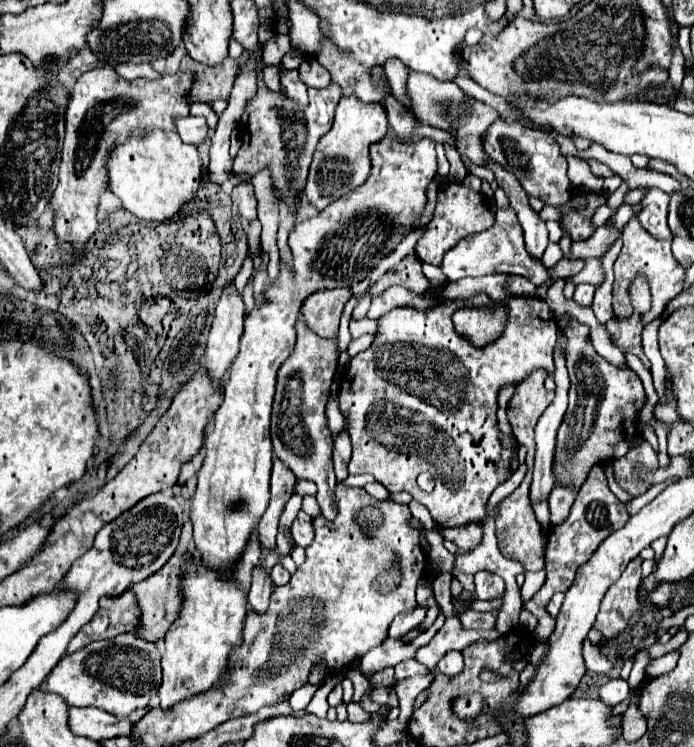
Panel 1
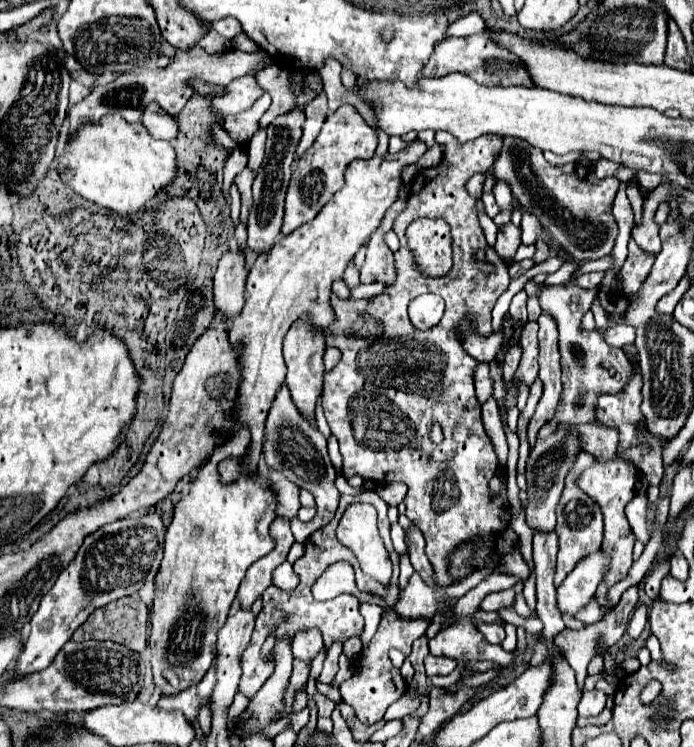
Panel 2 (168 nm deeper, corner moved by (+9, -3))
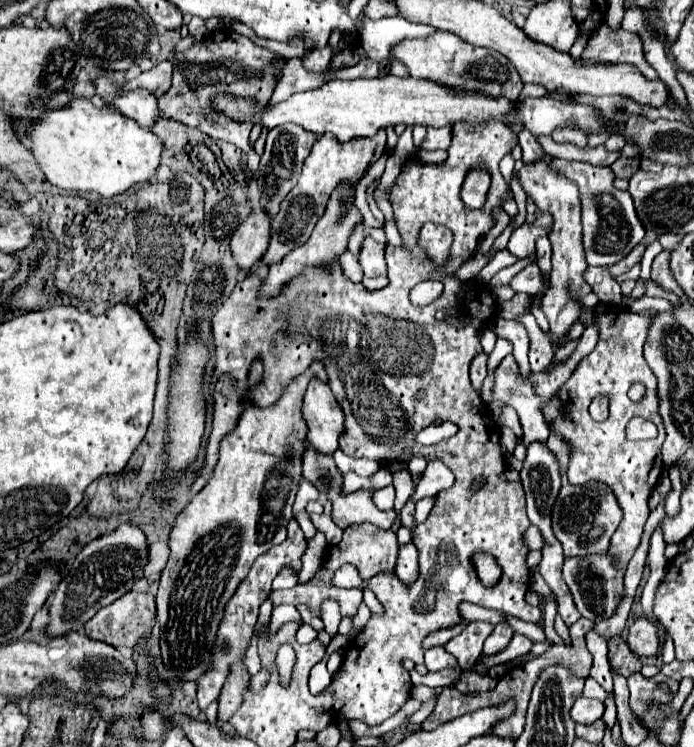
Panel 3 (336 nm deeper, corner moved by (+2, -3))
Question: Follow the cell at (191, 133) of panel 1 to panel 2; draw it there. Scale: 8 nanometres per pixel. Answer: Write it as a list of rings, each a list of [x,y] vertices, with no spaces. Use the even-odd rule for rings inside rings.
[[[148,104],[142,116],[142,124],[148,128],[148,132],[158,140],[176,140],[178,138],[178,122],[170,114],[166,114],[156,104]]]

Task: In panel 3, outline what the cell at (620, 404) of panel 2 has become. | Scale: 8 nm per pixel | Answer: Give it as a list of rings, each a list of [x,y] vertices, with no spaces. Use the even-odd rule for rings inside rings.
[[[613,304],[583,308],[579,320],[585,326],[593,324],[599,328],[599,342],[595,350],[577,364],[571,378],[555,392],[555,396],[541,406],[549,432],[559,434],[571,450],[569,466],[567,466],[569,482],[577,486],[589,484],[593,480],[609,484],[619,500],[619,506],[623,508],[623,520],[617,532],[613,534],[611,546],[609,546],[609,552],[613,554],[617,568],[627,566],[629,558],[633,556],[641,540],[643,524],[645,524],[645,518],[649,516],[647,498],[653,486],[657,484],[661,468],[663,468],[661,444],[665,440],[665,428],[659,416],[657,380],[643,358],[643,344],[647,340],[647,332],[655,316],[657,316],[657,310],[633,312],[625,306],[613,306]],[[635,382],[643,382],[647,388],[643,402],[631,402],[627,398],[627,390]],[[597,392],[607,396],[611,404],[611,414],[605,422],[595,422],[587,410],[591,400],[597,396]],[[633,416],[651,420],[657,426],[659,436],[655,440],[635,440],[635,442],[627,440],[625,426]]]

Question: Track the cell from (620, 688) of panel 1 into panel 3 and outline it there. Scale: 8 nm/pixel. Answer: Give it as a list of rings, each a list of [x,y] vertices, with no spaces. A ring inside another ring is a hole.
[[[579,696],[571,708],[571,718],[577,724],[589,724],[603,716],[603,704],[599,700],[589,700],[585,696]]]

